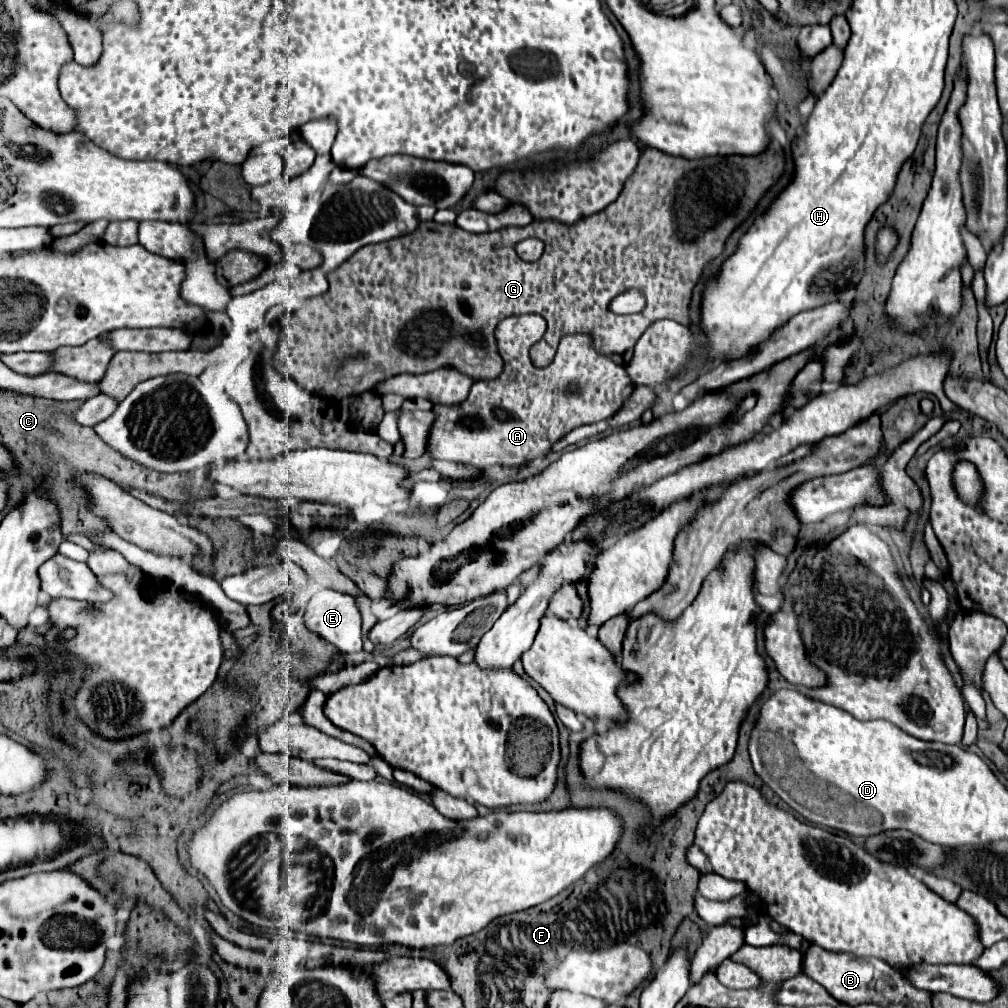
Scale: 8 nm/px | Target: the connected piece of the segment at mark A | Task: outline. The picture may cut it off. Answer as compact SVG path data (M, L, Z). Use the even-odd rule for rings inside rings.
M536 314L510 316L496 326L496 344L504 360L504 370L494 380L474 382L464 402L452 404L452 406L438 404L432 408L436 414L436 420L432 422L430 436L426 442L426 454L430 458L472 464L480 470L494 464L516 468L530 460L546 456L552 444L560 440L564 434L568 434L570 430L582 424L594 424L594 422L606 420L616 410L620 410L620 404L630 396L630 392L634 390L634 384L632 380L628 380L624 366L618 366L606 356L594 352L588 336L578 336L578 334L564 336L554 360L548 366L536 368L532 364L528 350L542 338L546 329L546 321Z

